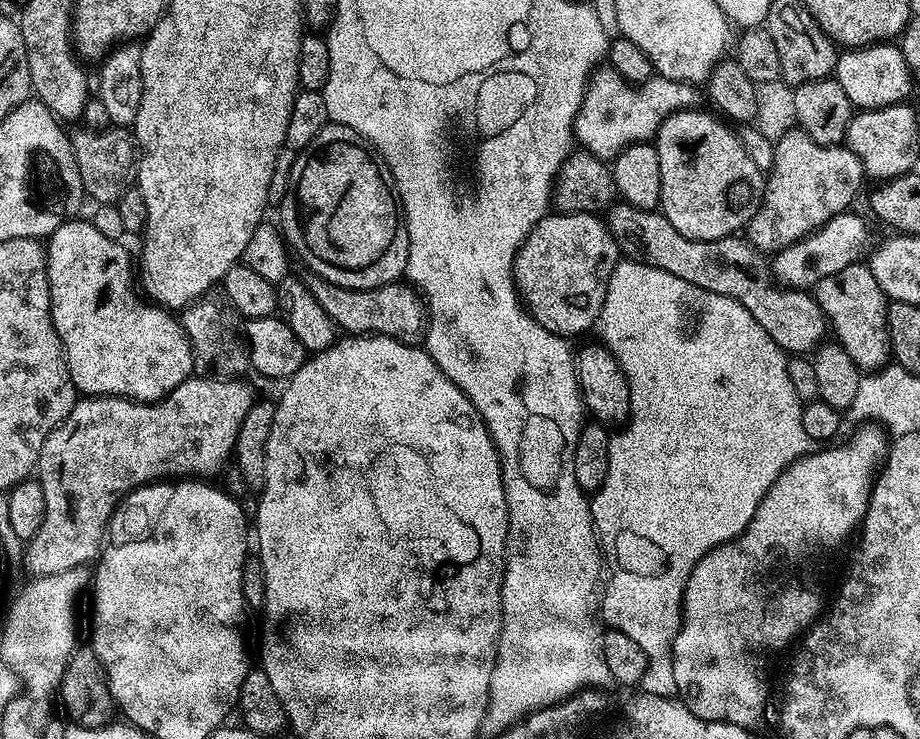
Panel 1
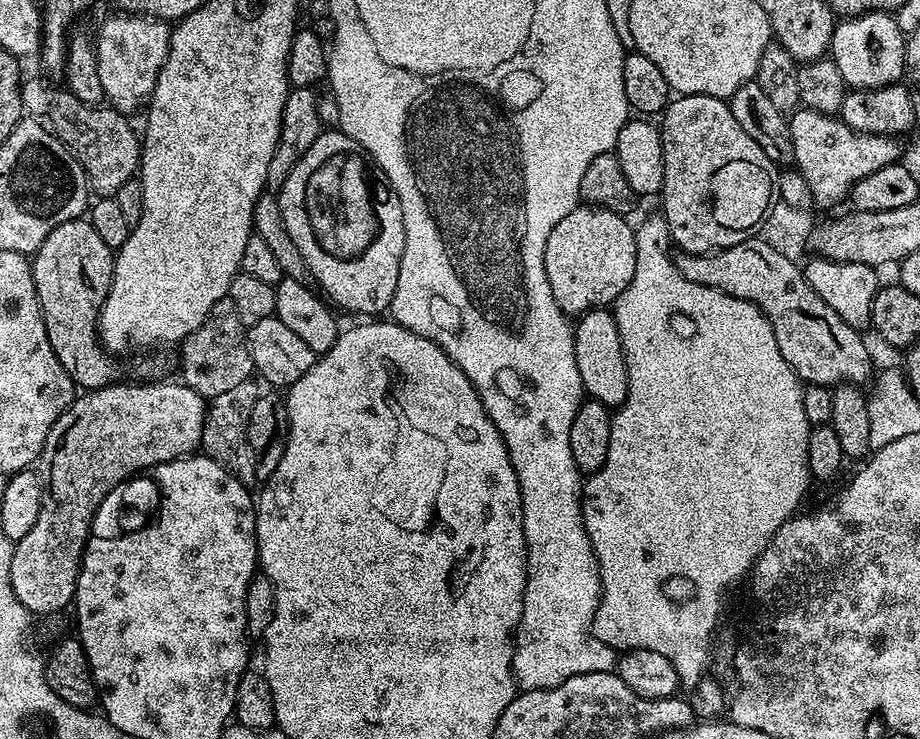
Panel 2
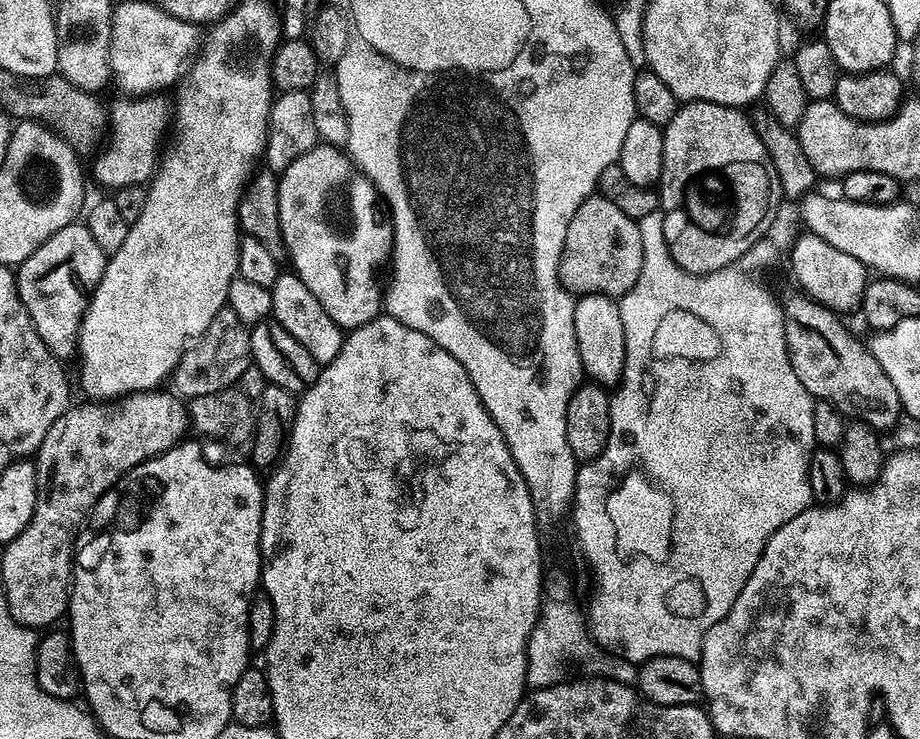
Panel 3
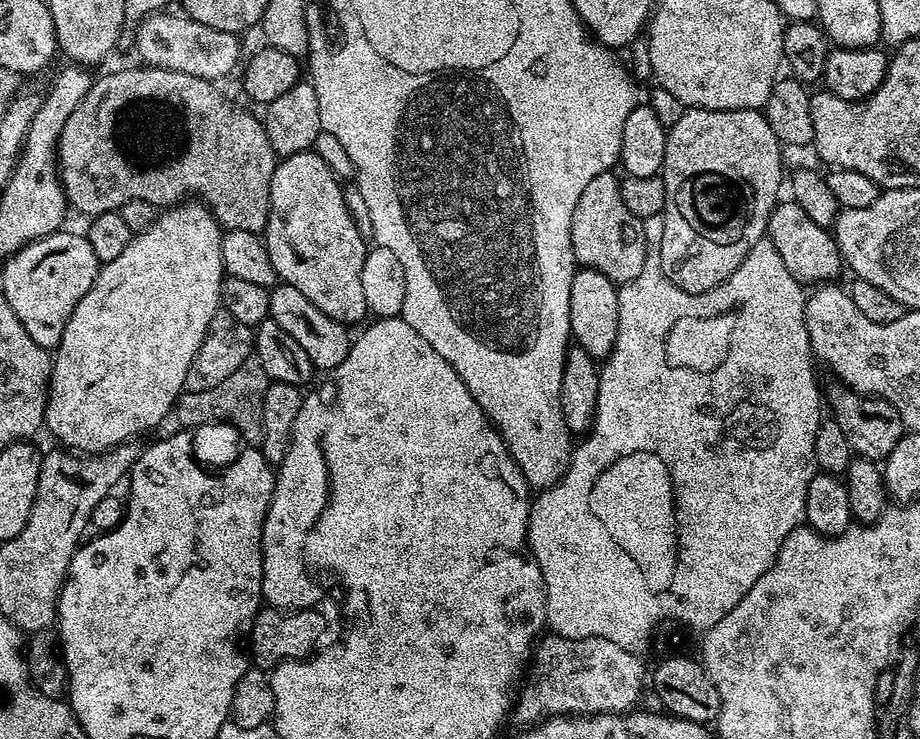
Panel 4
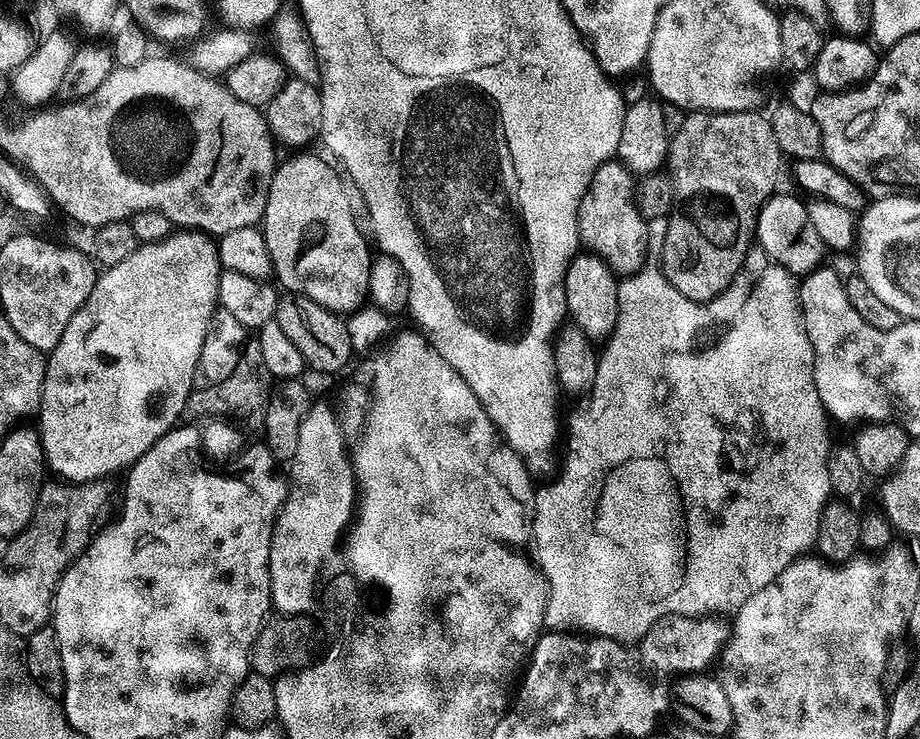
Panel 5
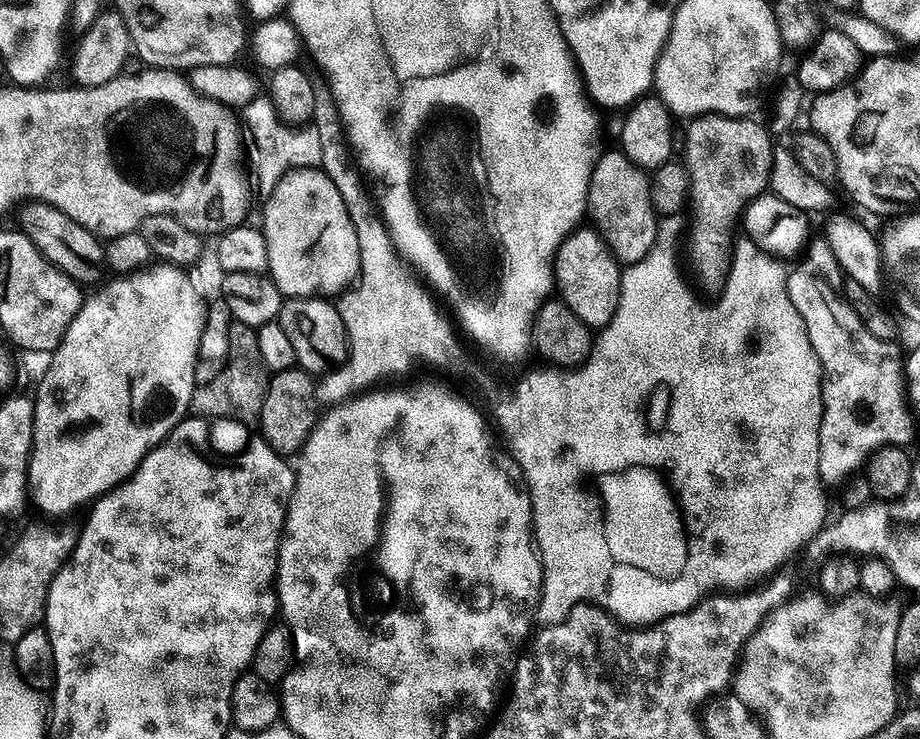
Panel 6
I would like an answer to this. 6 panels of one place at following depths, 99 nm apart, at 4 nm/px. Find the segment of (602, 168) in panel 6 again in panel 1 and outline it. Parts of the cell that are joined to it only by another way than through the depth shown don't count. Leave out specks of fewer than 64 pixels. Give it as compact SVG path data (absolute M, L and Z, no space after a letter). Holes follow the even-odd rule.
M549 214L533 226L520 248L516 283L528 310L541 326L556 336L573 338L599 321L608 283L621 259L620 243L599 215Z

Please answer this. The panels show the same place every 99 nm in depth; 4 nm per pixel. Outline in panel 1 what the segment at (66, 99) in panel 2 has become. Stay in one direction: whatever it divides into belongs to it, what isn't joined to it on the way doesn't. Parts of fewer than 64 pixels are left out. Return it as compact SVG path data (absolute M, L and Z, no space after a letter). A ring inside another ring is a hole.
M124 126L76 127L80 128L71 129L70 139L87 199L96 204L116 204L125 190L133 187L138 172L138 145L133 133Z

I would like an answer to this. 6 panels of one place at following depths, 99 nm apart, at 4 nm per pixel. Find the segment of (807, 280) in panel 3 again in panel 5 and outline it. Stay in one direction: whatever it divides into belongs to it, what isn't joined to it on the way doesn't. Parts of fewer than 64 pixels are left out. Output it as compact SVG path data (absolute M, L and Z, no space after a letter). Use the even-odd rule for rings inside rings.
M774 194L760 208L756 219L755 243L768 255L774 264L781 264L793 277L803 278L818 267L820 260L826 255L822 238L818 238L818 230L808 221L808 205L799 195L780 196Z

